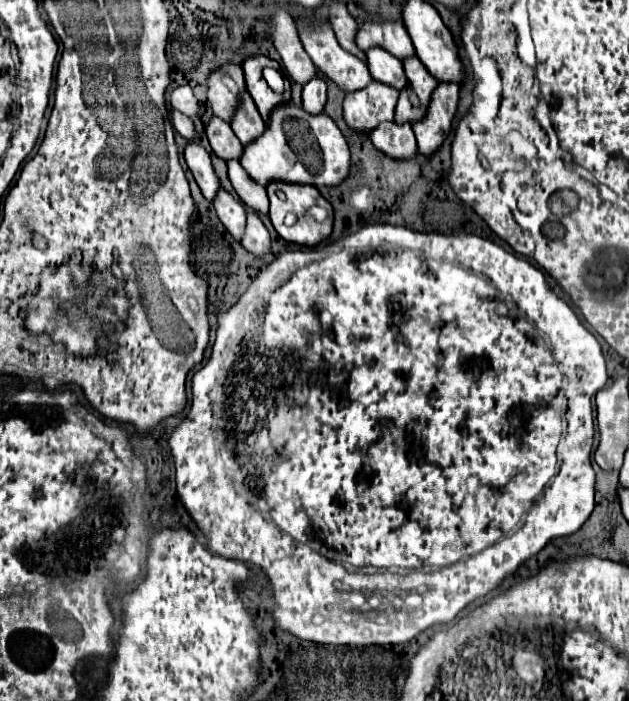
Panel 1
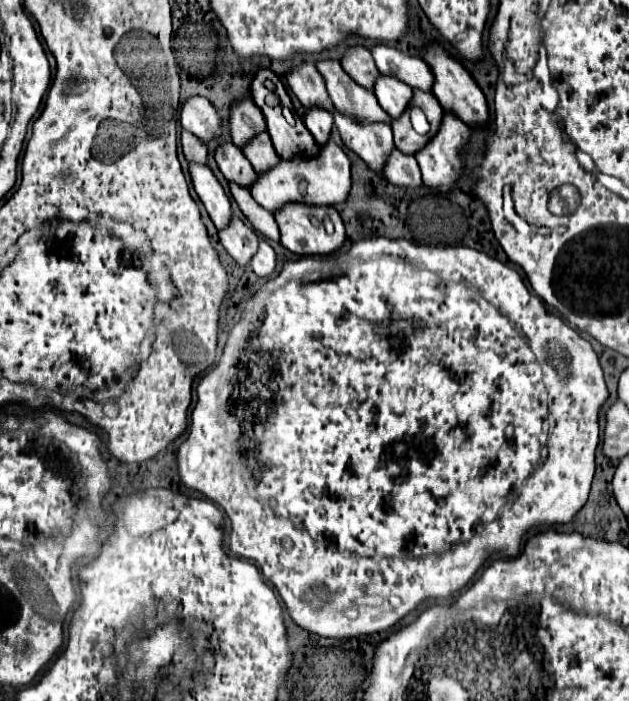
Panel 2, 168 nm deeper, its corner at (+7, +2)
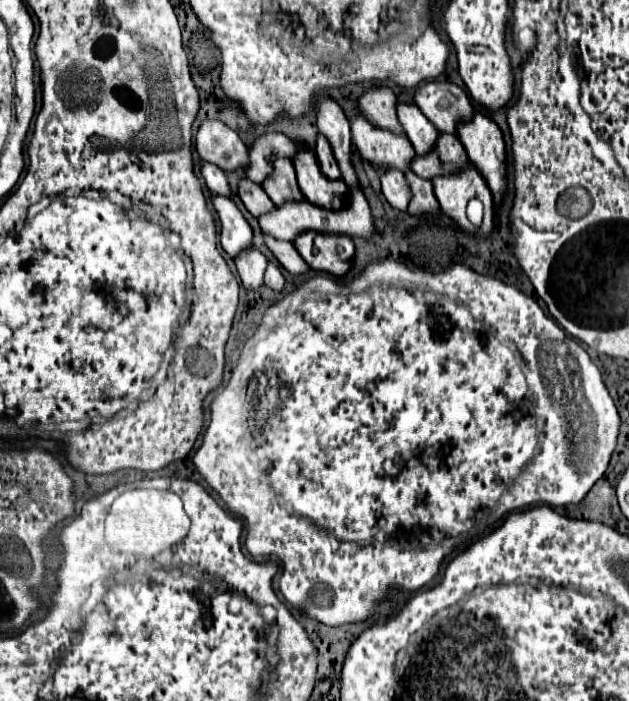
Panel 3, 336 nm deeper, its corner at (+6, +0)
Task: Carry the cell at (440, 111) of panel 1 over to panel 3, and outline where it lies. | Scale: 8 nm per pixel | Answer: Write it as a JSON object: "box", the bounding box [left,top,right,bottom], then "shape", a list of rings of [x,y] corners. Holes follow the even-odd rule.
{"box":[432,161,494,235],"shape":[[[468,161],[466,167],[460,169],[458,173],[446,173],[446,175],[432,177],[432,185],[434,185],[434,195],[440,203],[440,209],[446,215],[450,215],[460,225],[462,231],[470,229],[470,233],[474,235],[488,235],[492,231],[494,197],[490,193],[490,187],[486,185],[486,179],[482,177],[482,173],[476,169],[472,161]],[[472,197],[478,197],[484,203],[482,229],[474,227],[466,217],[466,203]]]}

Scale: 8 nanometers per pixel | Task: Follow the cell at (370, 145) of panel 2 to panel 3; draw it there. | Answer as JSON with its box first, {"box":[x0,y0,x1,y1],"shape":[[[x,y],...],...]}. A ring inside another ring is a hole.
{"box":[376,167,410,211],"shape":[[[376,167],[380,181],[382,181],[382,193],[386,197],[386,201],[398,209],[398,211],[406,211],[408,201],[410,201],[410,189],[406,185],[404,173],[398,169],[382,169]]]}

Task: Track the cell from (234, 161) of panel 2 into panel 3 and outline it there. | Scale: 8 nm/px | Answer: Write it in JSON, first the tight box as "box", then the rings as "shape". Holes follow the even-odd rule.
{"box":[238,177,274,217],"shape":[[[242,177],[238,181],[238,195],[240,195],[242,203],[246,205],[246,209],[252,215],[256,215],[256,217],[262,215],[262,213],[266,213],[266,211],[270,211],[270,209],[274,209],[274,203],[264,193],[264,189],[258,183],[250,181],[248,177]]]}

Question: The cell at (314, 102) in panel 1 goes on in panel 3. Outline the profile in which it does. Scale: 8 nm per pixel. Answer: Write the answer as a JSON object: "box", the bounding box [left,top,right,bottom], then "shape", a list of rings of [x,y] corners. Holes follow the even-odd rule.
{"box":[316,133,340,179],"shape":[[[318,133],[318,139],[316,139],[316,157],[318,157],[318,163],[322,167],[322,173],[330,179],[340,179],[340,169],[338,169],[338,163],[336,163],[336,157],[330,149],[330,143],[326,141],[326,137],[322,137],[322,133]]]}

